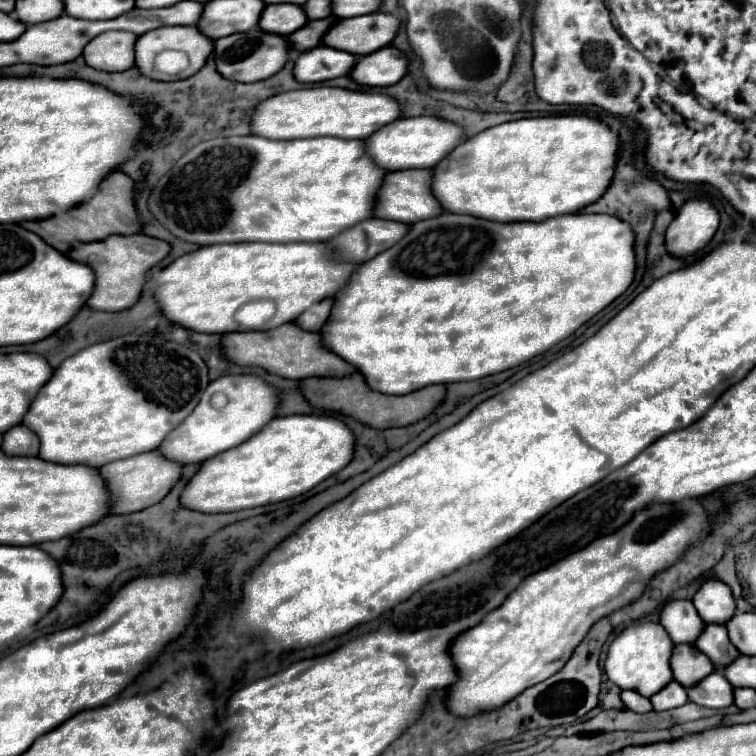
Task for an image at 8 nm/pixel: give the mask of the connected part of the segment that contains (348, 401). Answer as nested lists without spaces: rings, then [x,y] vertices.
[[[350,373],[342,379],[308,377],[308,379],[298,381],[298,387],[300,387],[304,399],[312,407],[322,409],[322,411],[334,411],[334,413],[348,415],[348,417],[358,419],[360,423],[364,423],[372,429],[392,429],[392,427],[412,425],[412,423],[420,421],[422,417],[426,417],[444,399],[444,393],[446,393],[444,385],[430,385],[430,387],[418,389],[418,391],[408,393],[408,395],[392,397],[392,395],[372,391],[360,373]]]

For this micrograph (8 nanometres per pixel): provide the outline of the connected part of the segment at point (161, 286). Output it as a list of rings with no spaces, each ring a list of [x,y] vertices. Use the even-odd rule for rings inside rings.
[[[224,243],[200,247],[172,261],[152,277],[152,295],[162,315],[176,325],[198,333],[270,330],[294,321],[310,305],[334,297],[346,285],[356,265],[330,259],[324,243]]]

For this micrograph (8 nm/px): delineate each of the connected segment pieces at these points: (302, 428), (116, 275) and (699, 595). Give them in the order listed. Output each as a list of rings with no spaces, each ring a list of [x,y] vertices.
[[[328,415],[274,417],[246,443],[206,459],[186,483],[180,505],[200,513],[228,513],[254,509],[298,497],[330,475],[344,469],[354,453],[354,435]]]
[[[136,233],[136,235],[126,235],[126,237],[110,235],[108,239],[94,241],[94,243],[76,243],[68,251],[68,257],[78,263],[86,263],[96,273],[94,291],[90,299],[86,301],[86,305],[96,311],[122,311],[122,309],[132,307],[138,301],[146,271],[154,263],[162,261],[168,255],[168,251],[170,251],[170,245],[166,241]]]
[[[708,579],[694,595],[694,607],[704,623],[724,625],[736,611],[732,591],[718,579]]]

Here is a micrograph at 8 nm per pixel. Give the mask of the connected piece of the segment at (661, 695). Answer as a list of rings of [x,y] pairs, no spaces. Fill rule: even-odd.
[[[670,681],[662,691],[652,695],[650,701],[654,705],[654,711],[666,711],[666,709],[684,705],[688,701],[688,695],[686,695],[686,689],[678,681]]]

